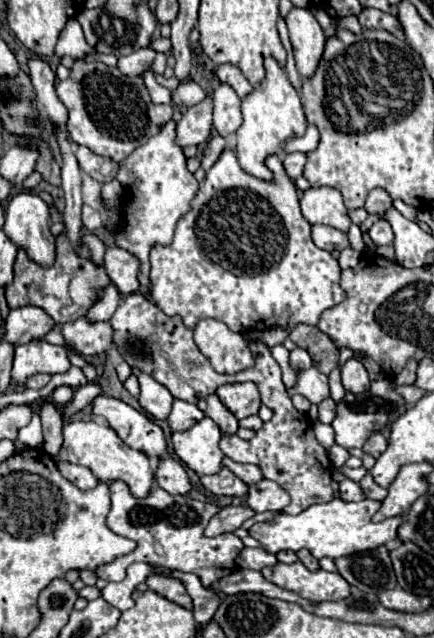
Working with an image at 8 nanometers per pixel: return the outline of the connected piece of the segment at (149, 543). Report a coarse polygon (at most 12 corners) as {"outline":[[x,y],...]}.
{"outline":[[109,484],[107,526],[137,548],[95,574],[131,562],[193,572],[205,588],[237,570],[235,534],[203,536],[213,502]]}

